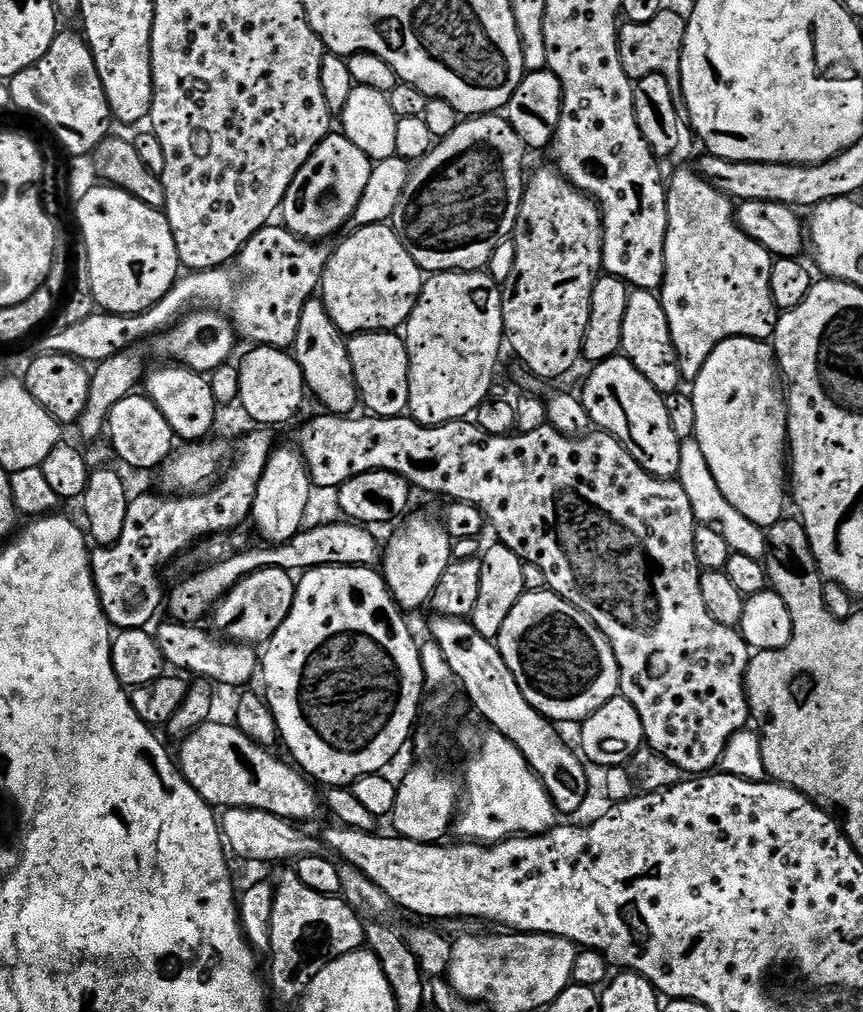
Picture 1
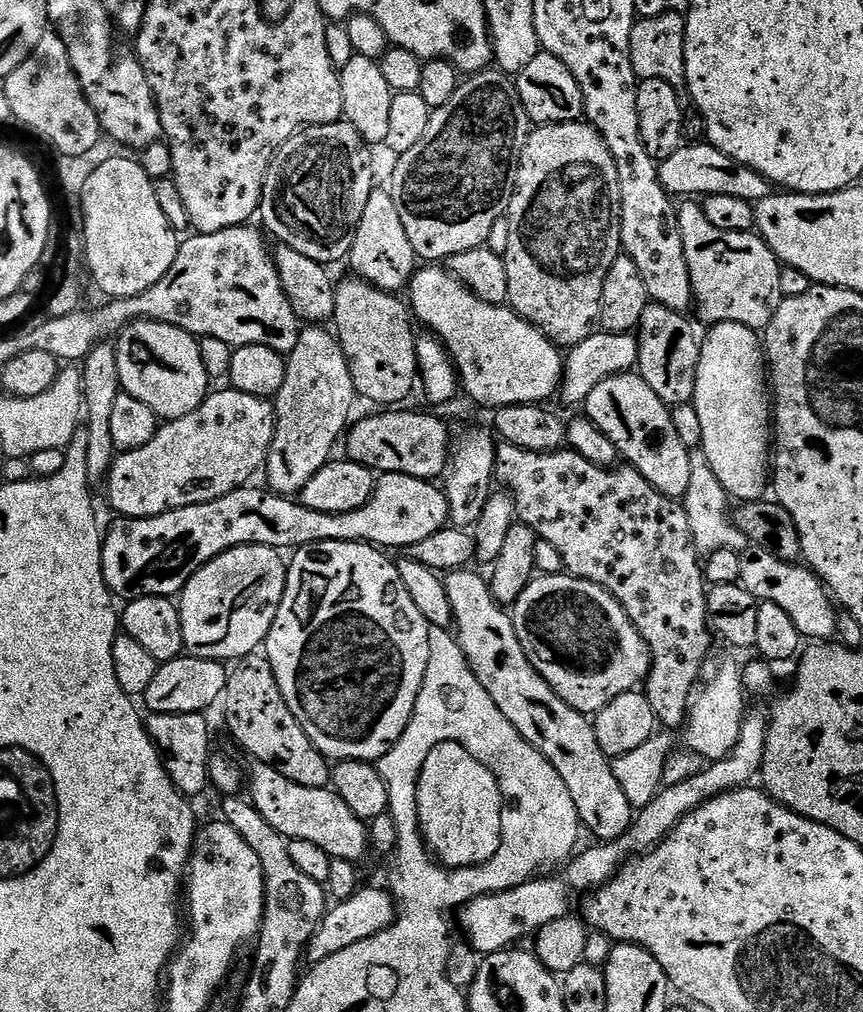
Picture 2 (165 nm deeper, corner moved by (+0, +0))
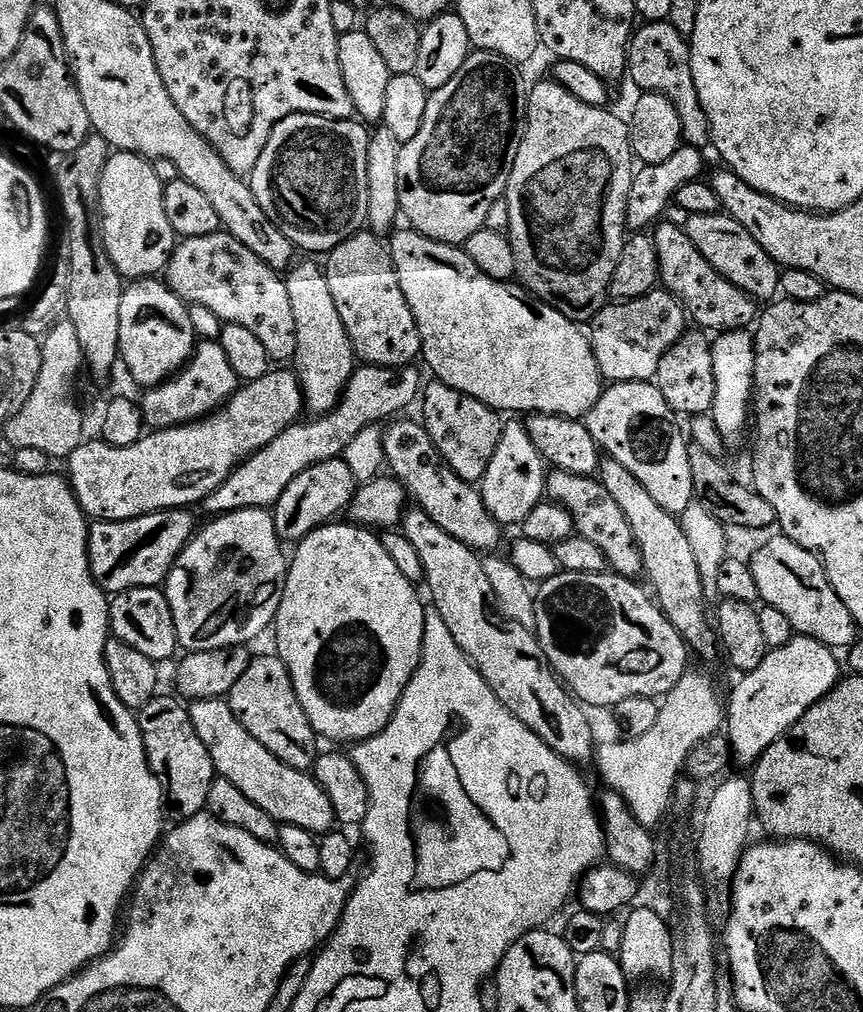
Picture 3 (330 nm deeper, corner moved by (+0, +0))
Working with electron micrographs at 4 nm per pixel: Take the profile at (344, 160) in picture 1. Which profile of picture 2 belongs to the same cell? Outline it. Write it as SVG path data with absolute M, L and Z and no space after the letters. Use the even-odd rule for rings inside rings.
M347 122L335 124L317 124L298 133L286 146L282 146L268 167L268 176L264 179L264 193L260 199L259 219L264 219L263 227L273 232L279 243L314 258L314 262L333 266L347 257L354 246L358 234L358 222L362 222L362 213L374 187L372 181L373 149Z

